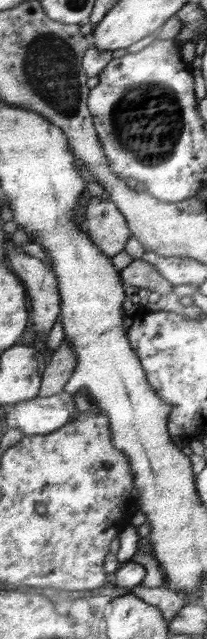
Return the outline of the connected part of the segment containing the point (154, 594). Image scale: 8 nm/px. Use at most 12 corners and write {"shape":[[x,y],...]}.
{"shape":[[165,587],[129,588],[129,594],[157,607],[173,623],[187,604],[182,595]]}

